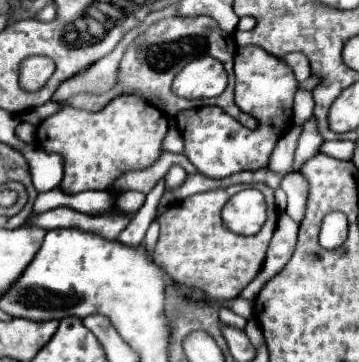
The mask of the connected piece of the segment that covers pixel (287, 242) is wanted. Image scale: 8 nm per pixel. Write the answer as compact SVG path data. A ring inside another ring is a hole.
M282 211L278 217L278 225L274 231L274 237L270 241L268 247L268 255L262 266L262 271L256 275L256 279L240 293L240 297L244 299L256 299L258 293L262 291L262 287L278 274L290 261L294 247L296 247L296 239L298 239L298 225L292 223L292 219L288 219L288 215Z

